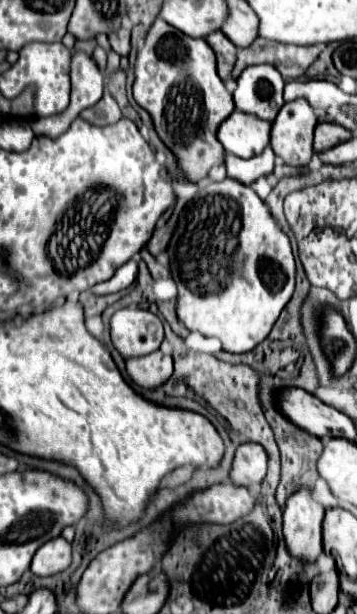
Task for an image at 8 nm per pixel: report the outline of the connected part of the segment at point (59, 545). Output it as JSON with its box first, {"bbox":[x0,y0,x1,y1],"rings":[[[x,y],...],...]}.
{"bbox":[30,537,70,577],"rings":[[[64,537],[46,541],[34,555],[30,571],[40,577],[56,575],[70,565],[70,543]]]}

